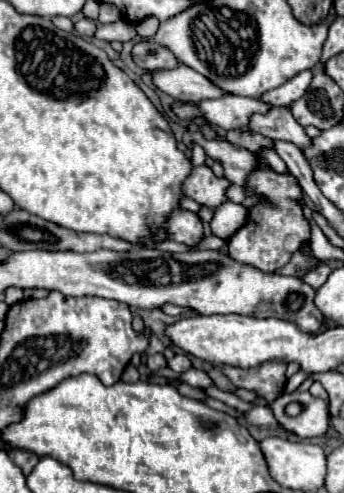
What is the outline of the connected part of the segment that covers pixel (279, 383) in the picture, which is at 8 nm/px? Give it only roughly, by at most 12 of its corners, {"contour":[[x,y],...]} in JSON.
{"contour":[[285,364],[257,368],[223,366],[239,388],[255,390],[267,402],[281,396]]}

